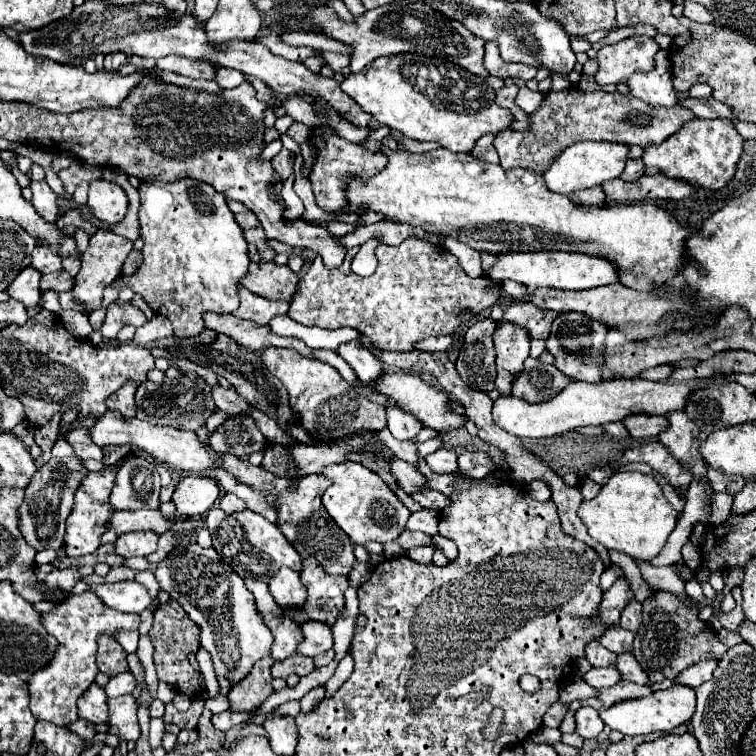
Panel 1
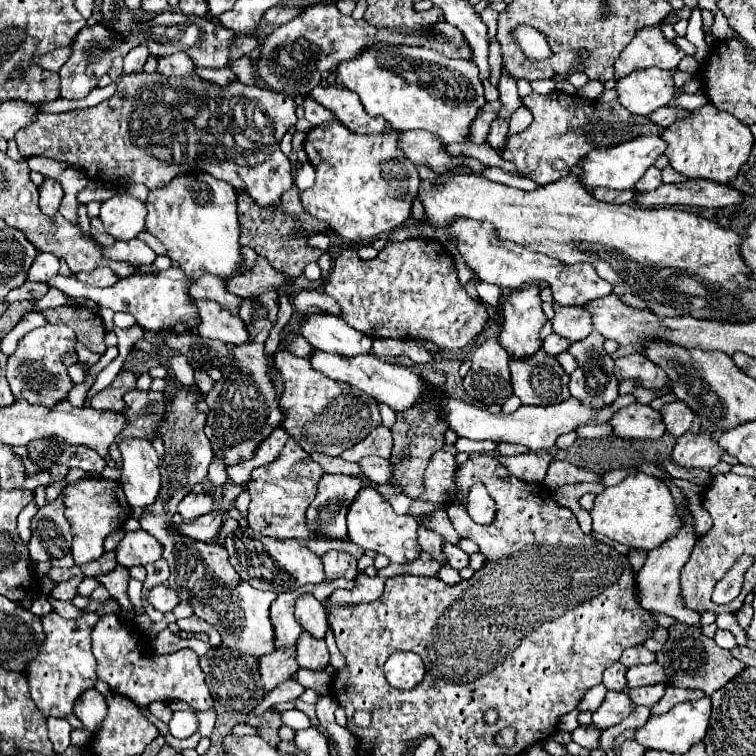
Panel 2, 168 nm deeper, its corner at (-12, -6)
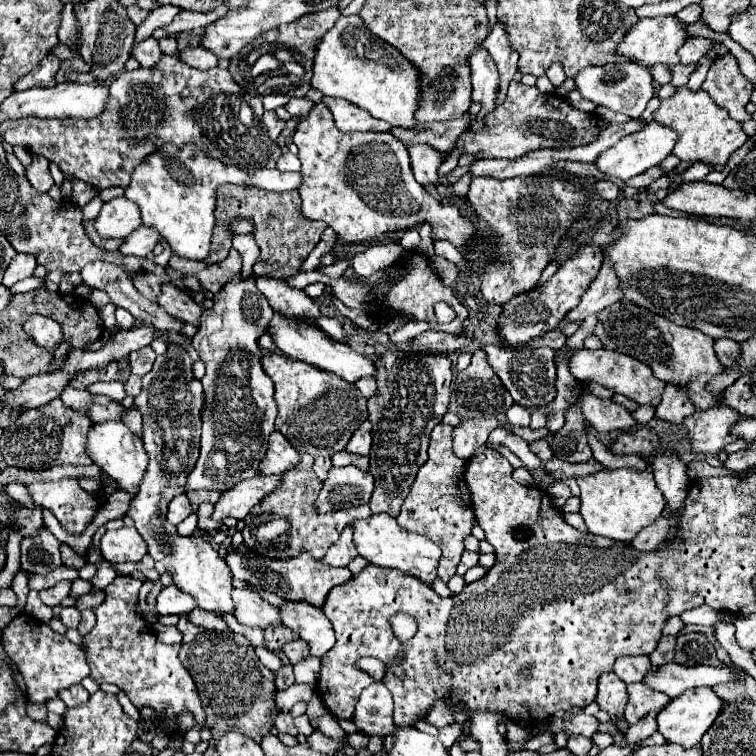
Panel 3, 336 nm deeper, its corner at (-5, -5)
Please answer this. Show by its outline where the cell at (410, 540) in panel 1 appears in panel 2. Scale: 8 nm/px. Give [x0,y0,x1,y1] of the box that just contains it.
[444,543,470,571]

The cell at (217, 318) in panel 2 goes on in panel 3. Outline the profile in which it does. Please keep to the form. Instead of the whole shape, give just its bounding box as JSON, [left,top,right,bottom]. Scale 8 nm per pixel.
[157,286,205,326]

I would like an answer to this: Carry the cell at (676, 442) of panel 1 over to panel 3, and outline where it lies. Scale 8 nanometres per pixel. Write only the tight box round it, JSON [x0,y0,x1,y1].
[655,386,693,424]

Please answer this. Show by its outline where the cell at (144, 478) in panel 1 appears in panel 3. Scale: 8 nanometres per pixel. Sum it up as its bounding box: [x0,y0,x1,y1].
[87,422,147,496]

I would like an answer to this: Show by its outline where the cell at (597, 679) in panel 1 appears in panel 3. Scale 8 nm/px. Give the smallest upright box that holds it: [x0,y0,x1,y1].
[643,664,733,698]

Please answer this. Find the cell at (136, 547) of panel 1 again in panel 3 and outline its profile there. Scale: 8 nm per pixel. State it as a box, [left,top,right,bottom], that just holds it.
[101,526,147,562]

